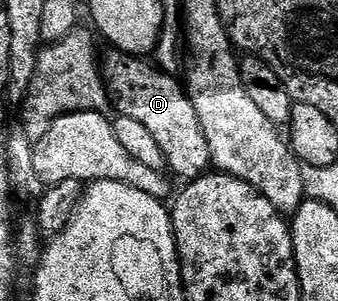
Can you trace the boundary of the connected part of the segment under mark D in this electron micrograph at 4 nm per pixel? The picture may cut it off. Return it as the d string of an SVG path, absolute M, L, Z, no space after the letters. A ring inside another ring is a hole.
M111 52L113 54L104 55L103 58L103 77L105 85L109 87L110 99L115 103L116 109L121 114L131 116L135 120L139 120L139 124L147 127L147 132L151 132L151 136L155 136L155 140L159 144L159 148L163 148L165 153L165 166L168 167L174 175L185 178L181 180L192 180L201 177L210 169L211 159L209 157L209 145L207 144L207 136L203 132L203 124L199 122L199 112L195 112L195 104L191 104L186 87L181 86L169 74L164 74L160 65L152 66L149 60L141 56L132 54L123 54L120 52Z

